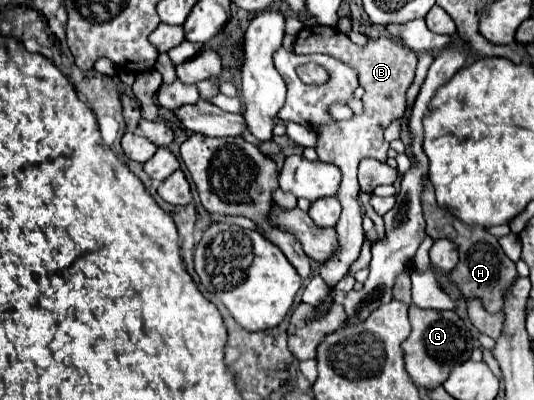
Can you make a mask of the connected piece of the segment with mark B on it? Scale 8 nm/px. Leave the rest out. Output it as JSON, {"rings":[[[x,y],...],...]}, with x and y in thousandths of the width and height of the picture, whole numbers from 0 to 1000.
{"rings":[[[607,63],[569,68],[562,78],[562,88],[554,93],[551,113],[577,123],[577,128],[592,128],[592,133],[614,133],[625,148],[644,153],[648,163],[663,163],[663,173],[670,178],[670,208],[680,223],[685,223],[685,233],[678,243],[682,283],[674,293],[659,293],[655,303],[629,303],[629,313],[614,313],[614,323],[599,323],[596,363],[592,363],[592,383],[596,383],[599,403],[625,408],[640,428],[640,458],[637,458],[637,478],[629,488],[640,513],[640,538],[629,563],[637,628],[618,653],[607,653],[603,673],[599,673],[599,693],[614,708],[618,723],[625,723],[625,713],[652,683],[655,663],[670,648],[678,598],[682,598],[678,533],[674,533],[674,513],[670,513],[670,478],[674,478],[670,448],[667,448],[670,408],[685,393],[697,393],[712,405],[725,403],[727,358],[719,353],[719,323],[730,313],[730,303],[753,293],[753,283],[757,283],[757,268],[760,268],[757,233],[775,198],[779,133],[772,133],[768,123],[749,113],[745,103],[734,103],[730,93],[712,93],[704,103],[693,98],[685,118],[674,118],[674,113],[663,113],[652,98],[652,88],[629,78],[625,68],[607,68]]]}

